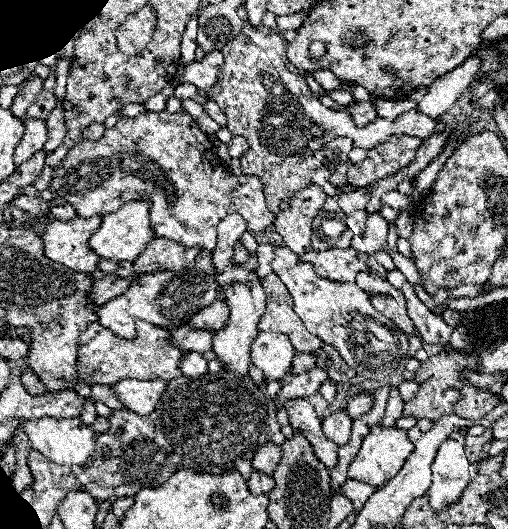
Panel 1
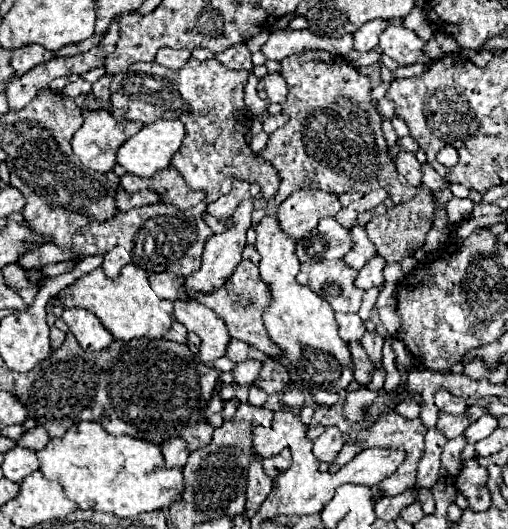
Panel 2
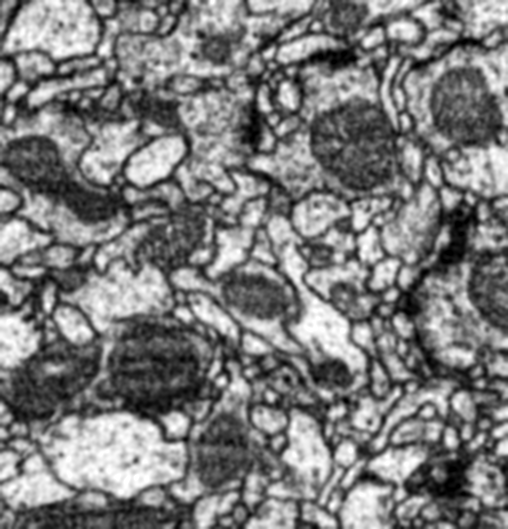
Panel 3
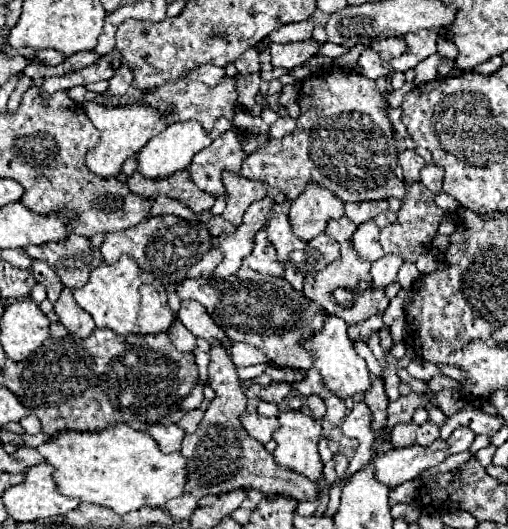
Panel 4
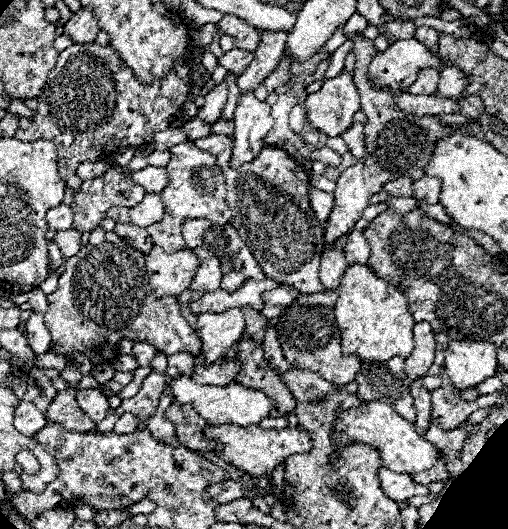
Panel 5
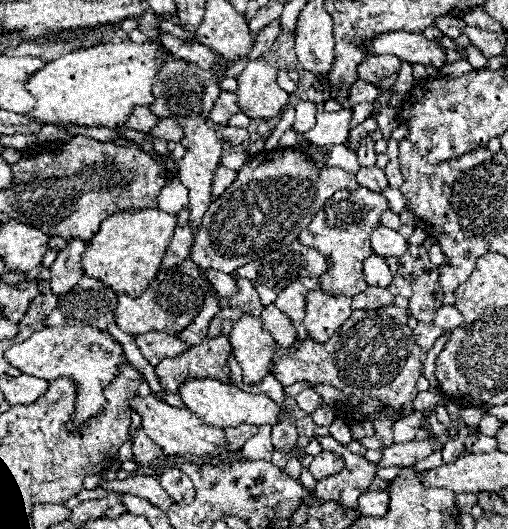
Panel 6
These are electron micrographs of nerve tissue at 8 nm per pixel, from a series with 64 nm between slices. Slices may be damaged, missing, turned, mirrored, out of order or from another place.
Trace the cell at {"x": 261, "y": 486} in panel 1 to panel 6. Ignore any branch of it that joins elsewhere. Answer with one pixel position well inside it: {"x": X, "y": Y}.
{"x": 141, "y": 118}

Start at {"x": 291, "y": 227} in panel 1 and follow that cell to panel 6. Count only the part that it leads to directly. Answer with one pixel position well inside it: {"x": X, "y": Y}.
{"x": 325, "y": 316}

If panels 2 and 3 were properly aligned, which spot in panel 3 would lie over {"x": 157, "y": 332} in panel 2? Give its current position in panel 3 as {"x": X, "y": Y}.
{"x": 156, "y": 309}

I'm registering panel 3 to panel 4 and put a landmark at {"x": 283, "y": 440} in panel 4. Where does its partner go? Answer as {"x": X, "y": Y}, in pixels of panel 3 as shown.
{"x": 290, "y": 433}

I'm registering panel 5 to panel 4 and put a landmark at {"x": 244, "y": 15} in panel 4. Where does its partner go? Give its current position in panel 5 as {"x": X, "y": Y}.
{"x": 99, "y": 460}

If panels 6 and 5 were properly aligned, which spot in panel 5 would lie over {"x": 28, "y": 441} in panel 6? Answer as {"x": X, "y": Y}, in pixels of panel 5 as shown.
{"x": 368, "y": 526}

